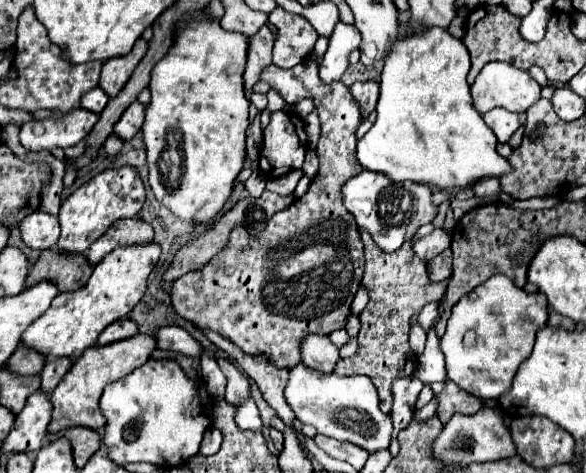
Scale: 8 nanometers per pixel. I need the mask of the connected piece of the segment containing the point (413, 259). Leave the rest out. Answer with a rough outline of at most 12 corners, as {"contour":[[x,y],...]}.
{"contour":[[367,230],[357,354],[339,376],[369,376],[391,412],[391,382],[415,372],[409,320],[439,302],[411,242],[383,252]]}

